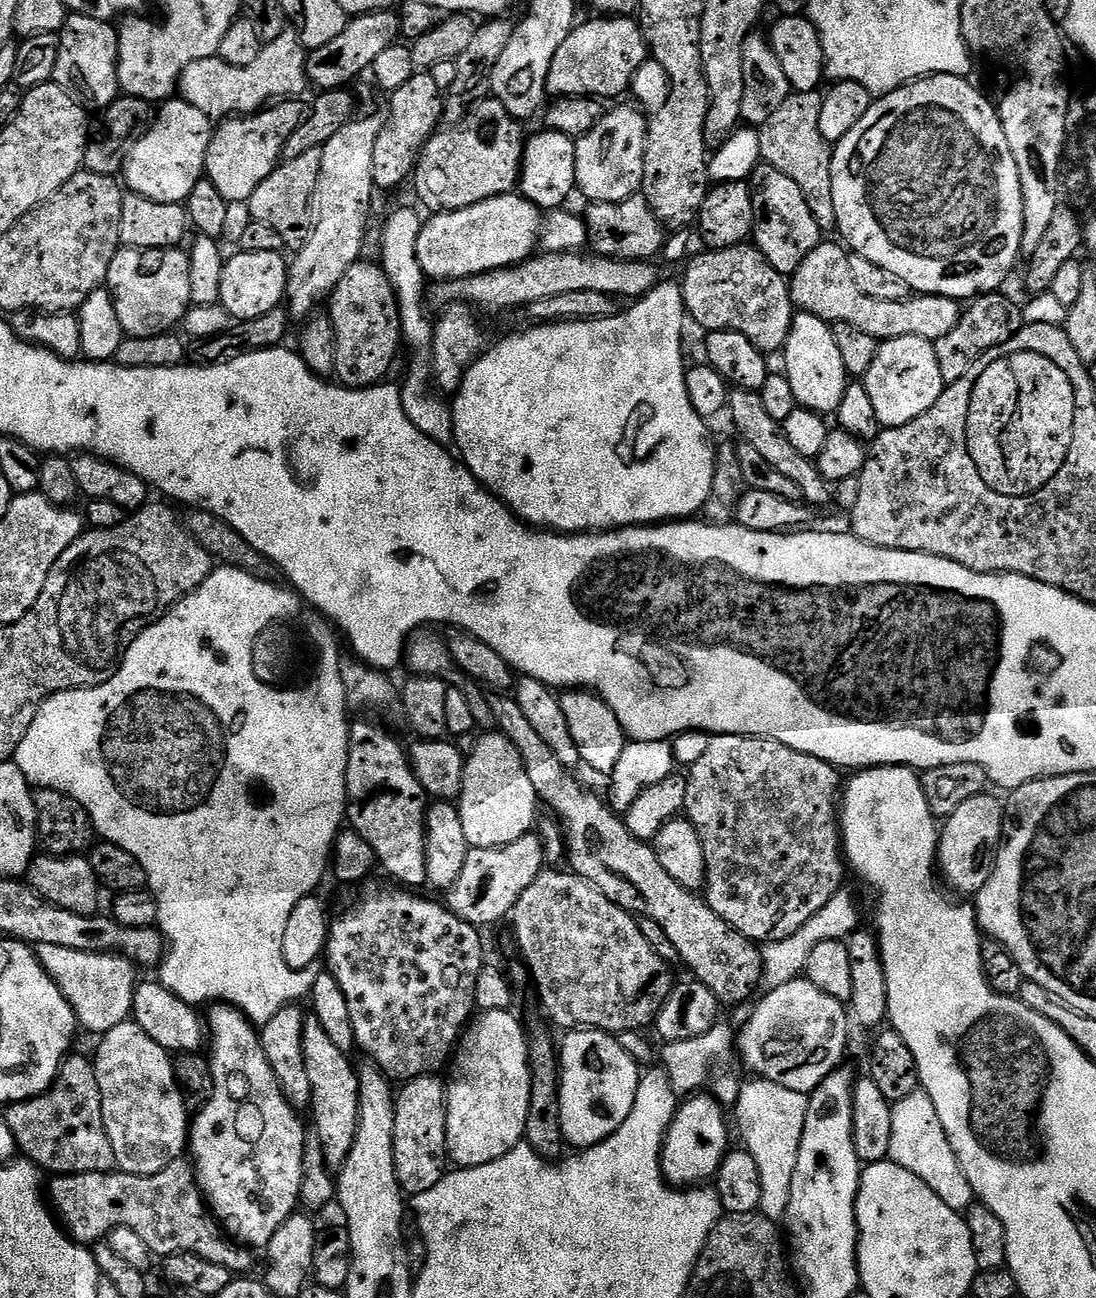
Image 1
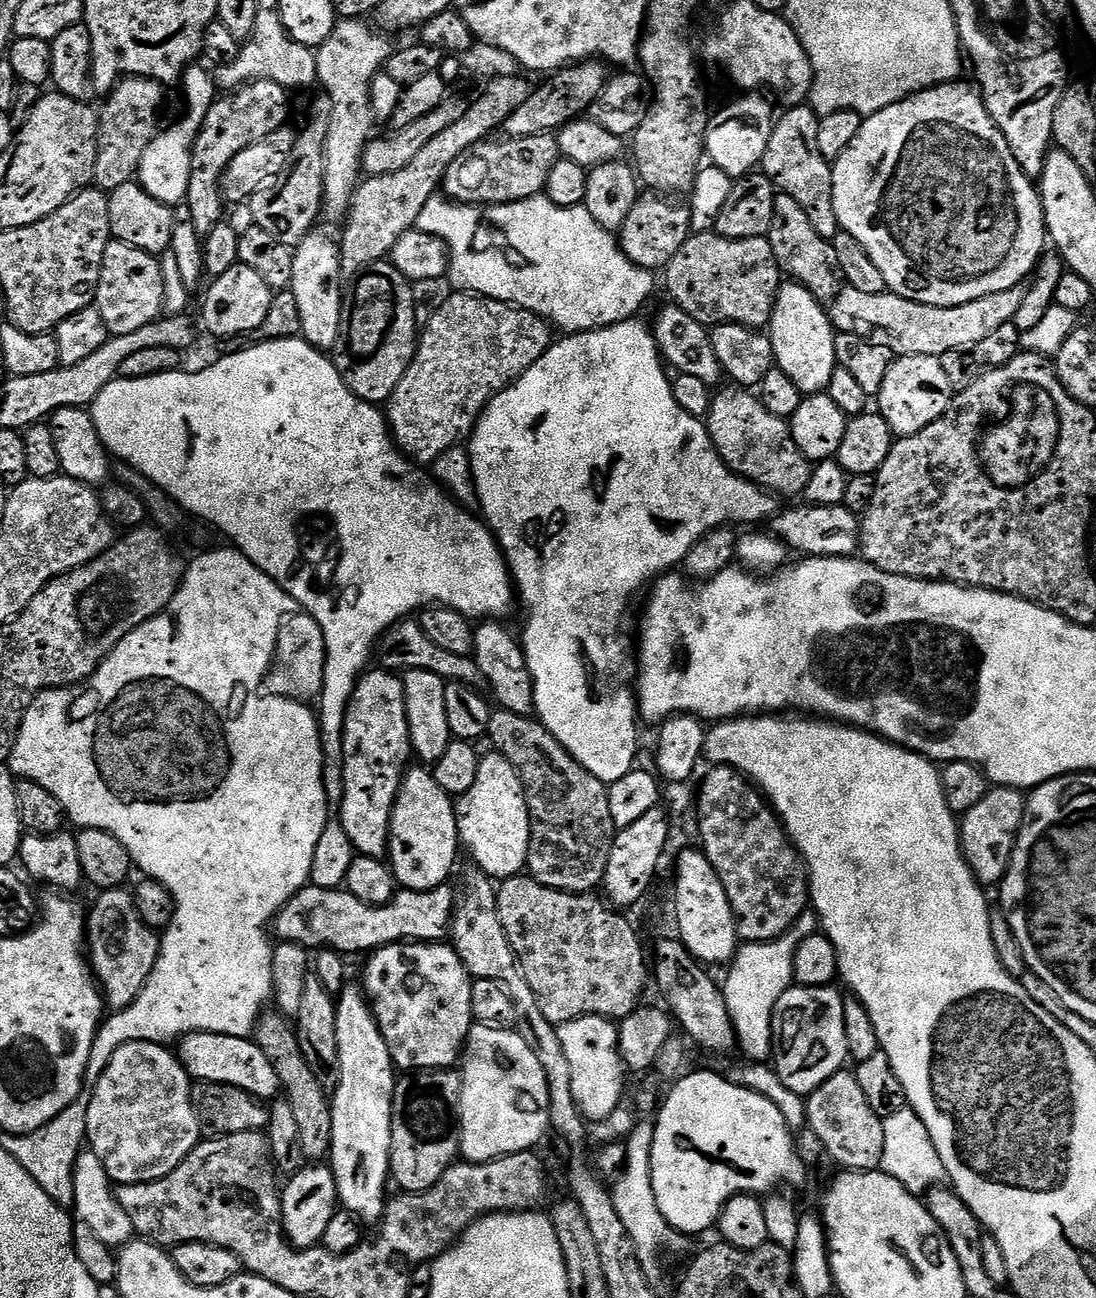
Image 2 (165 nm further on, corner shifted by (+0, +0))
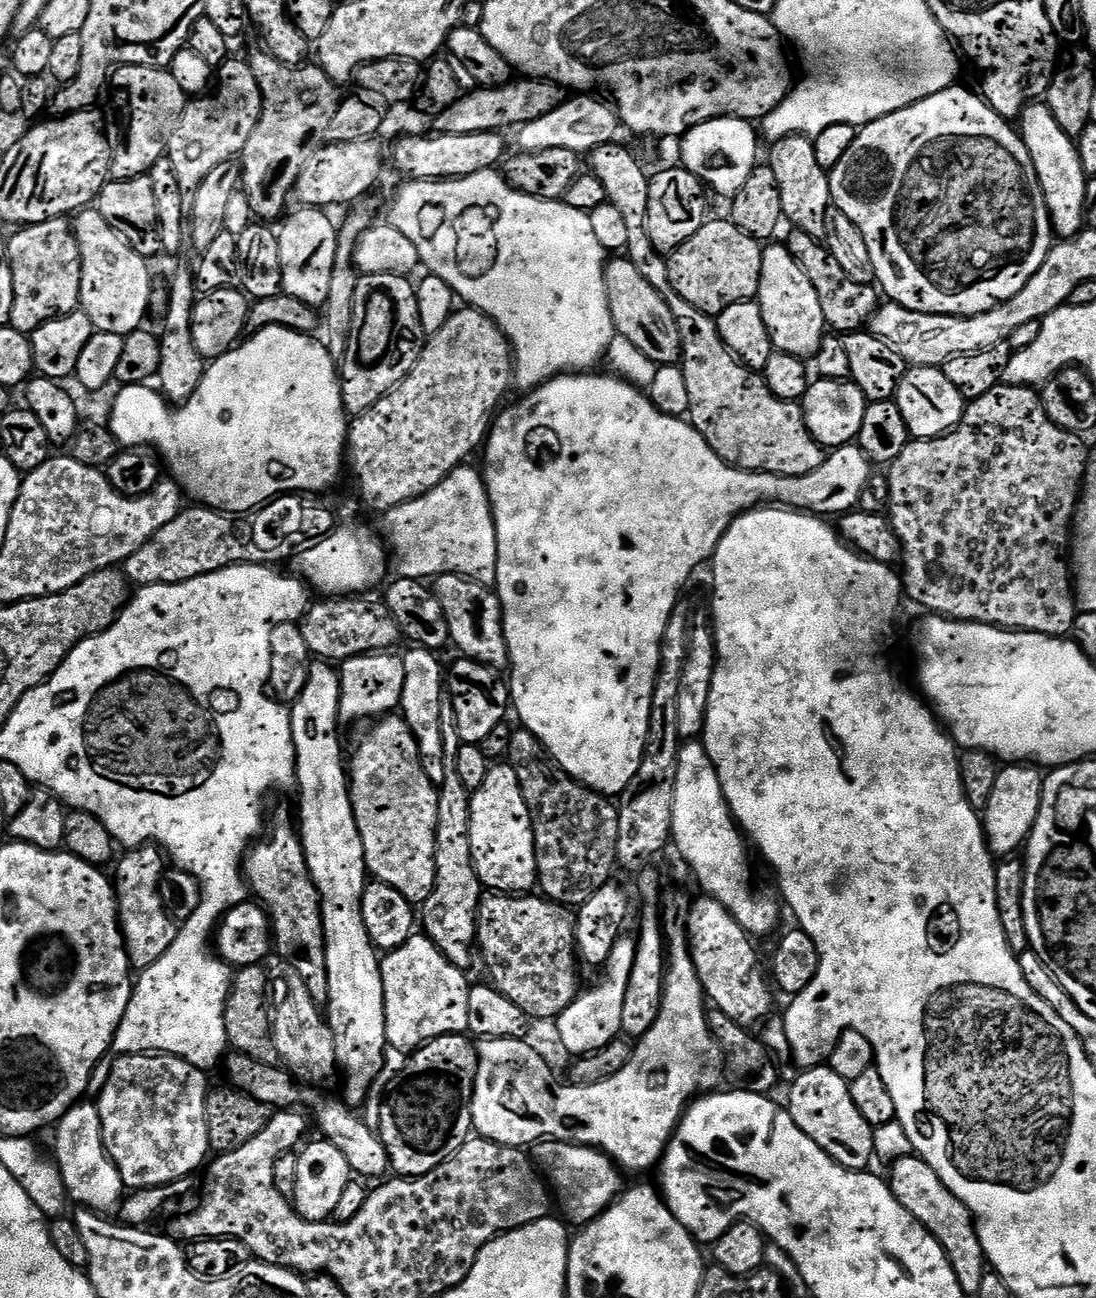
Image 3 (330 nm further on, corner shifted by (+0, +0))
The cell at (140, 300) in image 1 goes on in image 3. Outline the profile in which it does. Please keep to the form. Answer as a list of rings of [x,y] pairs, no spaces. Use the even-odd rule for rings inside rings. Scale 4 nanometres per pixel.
[[[84,210],[75,217],[76,241],[82,258],[82,290],[80,291],[80,308],[88,315],[93,329],[106,334],[129,336],[145,327],[144,319],[148,316],[148,307],[152,304],[152,272],[148,269],[149,261],[102,214],[95,210]]]

